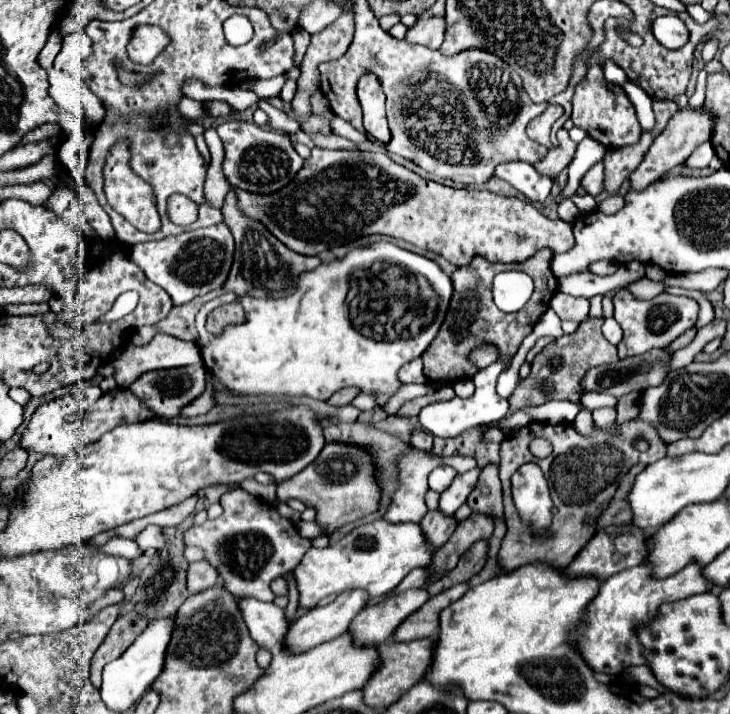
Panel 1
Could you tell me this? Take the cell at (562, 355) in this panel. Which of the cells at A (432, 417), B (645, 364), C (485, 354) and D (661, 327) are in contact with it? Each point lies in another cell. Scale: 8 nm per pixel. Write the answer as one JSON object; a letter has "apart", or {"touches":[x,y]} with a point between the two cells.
{"A":{"touches":[508,406]},"B":{"touches":[591,368]},"C":"apart","D":{"touches":[617,352]}}

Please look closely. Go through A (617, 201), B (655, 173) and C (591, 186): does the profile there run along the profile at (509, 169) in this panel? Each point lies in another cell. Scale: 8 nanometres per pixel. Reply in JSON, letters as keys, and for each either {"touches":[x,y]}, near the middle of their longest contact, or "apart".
{"A":"apart","B":"apart","C":"apart"}

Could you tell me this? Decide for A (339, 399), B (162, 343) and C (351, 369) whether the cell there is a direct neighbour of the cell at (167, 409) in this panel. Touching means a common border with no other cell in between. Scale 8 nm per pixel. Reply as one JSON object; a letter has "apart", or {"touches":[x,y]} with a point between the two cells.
{"A":"apart","B":{"touches":[162,368]},"C":{"touches":[205,367]}}

